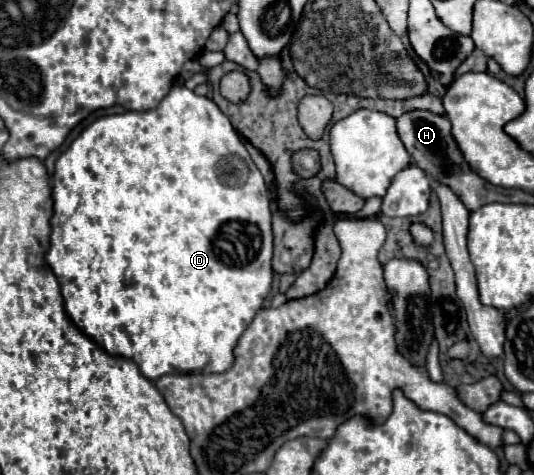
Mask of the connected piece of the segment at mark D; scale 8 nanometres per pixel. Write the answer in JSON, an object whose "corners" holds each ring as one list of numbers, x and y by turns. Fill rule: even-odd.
{"corners":[[174,85,170,93,162,99,156,109,150,111,126,111,120,115,106,115,96,119,88,125,74,143,58,157,56,171,54,171,54,185,52,185,52,219,50,219,50,247,46,251,46,263,58,277,64,307,68,317,74,321,78,329,82,329,88,337,92,337,106,353,120,355,134,359,138,369,144,377,154,381,166,373,224,373,232,367,232,349,238,337,254,319,256,311,262,307,264,299,268,297,270,283,272,283,272,225,270,225,270,197,266,185,262,185,262,175,254,167,240,135,234,131,230,119,210,101,208,97,200,97,186,87],[216,163,220,175,226,178,229,174,236,174,229,179,231,183,224,184,216,175]]}

